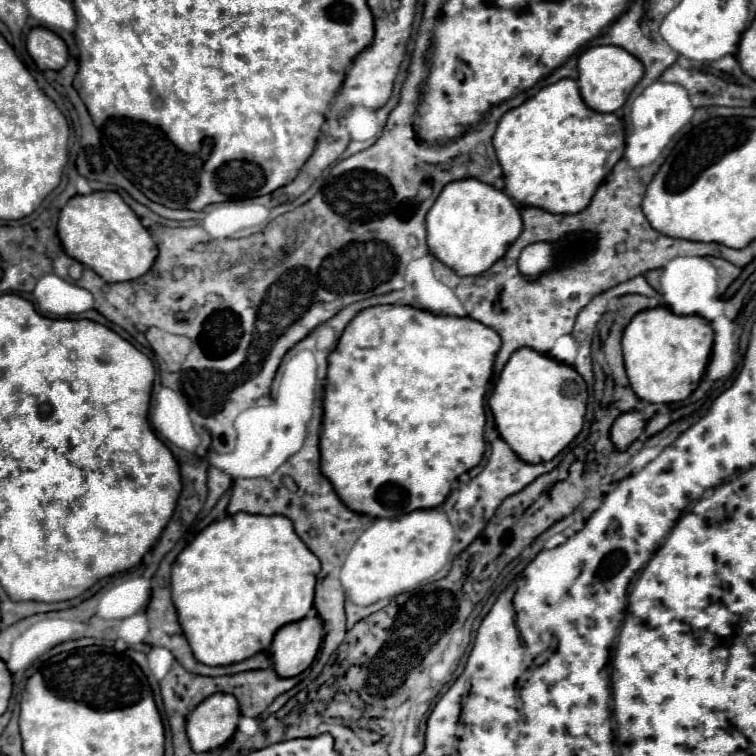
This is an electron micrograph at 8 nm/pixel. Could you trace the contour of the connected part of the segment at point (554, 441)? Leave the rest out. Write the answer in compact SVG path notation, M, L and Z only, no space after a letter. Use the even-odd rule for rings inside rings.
M531 348L517 350L501 372L489 406L497 432L523 462L553 460L583 428L587 410L585 380L571 368Z

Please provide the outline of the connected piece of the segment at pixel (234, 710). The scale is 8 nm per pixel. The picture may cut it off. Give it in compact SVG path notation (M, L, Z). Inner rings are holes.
M233 694L205 698L187 718L187 736L193 752L209 752L229 742L239 718L237 698Z

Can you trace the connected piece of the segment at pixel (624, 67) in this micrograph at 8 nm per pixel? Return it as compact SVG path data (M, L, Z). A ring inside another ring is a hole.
M593 46L579 56L579 92L585 104L597 112L617 112L643 76L643 64L619 46Z

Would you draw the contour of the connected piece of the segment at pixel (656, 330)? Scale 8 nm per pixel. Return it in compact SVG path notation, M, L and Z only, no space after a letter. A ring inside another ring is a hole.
M653 308L637 314L623 332L623 360L633 392L653 404L671 404L685 400L697 390L709 364L713 348L713 328L701 316L679 316L669 308Z

